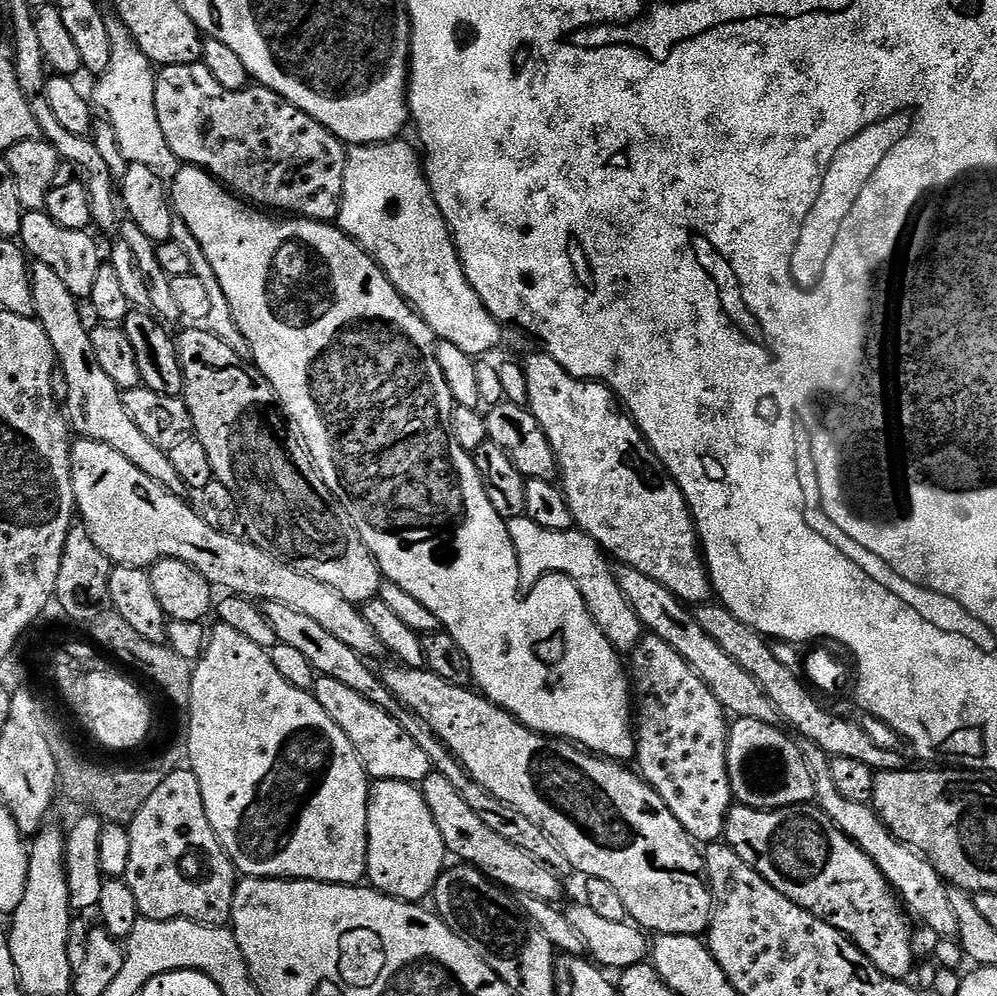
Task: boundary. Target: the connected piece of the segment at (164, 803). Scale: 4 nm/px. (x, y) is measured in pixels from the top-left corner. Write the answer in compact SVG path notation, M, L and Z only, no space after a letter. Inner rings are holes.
M186 769L169 771L164 777L164 781L154 794L150 795L142 810L133 816L131 823L127 825L128 837L130 838L130 866L126 866L126 874L123 879L127 880L130 890L134 890L134 898L138 902L138 910L141 917L146 920L192 920L195 924L211 924L213 926L224 926L231 921L232 907L234 906L234 894L238 883L238 873L236 865L228 857L228 851L220 844L220 839L216 837L214 826L210 826L210 818L206 814L206 806L202 802L202 786L198 778Z

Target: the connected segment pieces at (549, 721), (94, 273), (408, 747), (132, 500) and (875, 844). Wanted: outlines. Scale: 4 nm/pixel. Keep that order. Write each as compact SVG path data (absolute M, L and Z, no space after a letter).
M192 164L181 166L176 177L170 181L170 199L175 215L182 221L183 227L184 224L188 227L189 234L200 243L197 245L206 254L210 266L214 266L214 274L218 274L218 282L230 302L234 322L250 342L252 360L270 382L270 386L274 386L281 409L290 417L298 432L300 427L299 435L302 440L304 435L303 443L310 450L317 470L322 474L326 486L330 486L332 493L343 502L351 514L360 537L372 551L372 557L380 564L383 579L402 586L406 594L418 598L418 602L422 602L422 606L426 606L426 610L430 610L430 614L438 618L441 629L452 635L458 646L462 646L468 666L472 669L475 687L492 703L504 708L514 719L522 721L535 732L541 732L543 736L571 740L581 748L594 752L597 756L606 756L609 760L631 761L636 756L636 734L630 723L630 716L628 720L630 680L626 675L625 661L624 664L620 661L623 660L621 653L617 652L615 646L606 638L606 634L602 634L578 586L568 576L543 576L527 593L525 600L520 597L522 585L518 558L508 533L508 520L500 516L492 505L488 497L488 487L480 477L473 453L467 452L452 435L450 425L454 401L436 353L438 338L415 308L393 286L392 279L376 263L375 256L361 248L357 241L347 236L335 223L303 218L284 218L284 221L280 221L263 216L268 214L249 206L207 170L196 168Z
M28 210L22 218L22 230L18 240L33 261L50 266L50 270L54 270L54 274L58 274L58 278L66 282L66 290L70 290L70 294L77 298L88 298L94 290L94 280L98 278L102 263L100 248L92 234L88 230L79 232L66 226L58 226L58 222L54 222L54 218L50 218L47 211Z
M317 675L314 695L322 710L326 710L326 714L330 714L330 718L348 735L373 781L404 780L407 784L416 784L433 772L426 750L406 734L404 727L389 712L358 694L358 690L350 690L350 686L344 686L338 678Z
M77 439L72 446L72 485L79 519L88 525L88 533L94 538L94 544L98 546L98 550L102 550L102 554L111 558L113 565L125 564L131 568L148 570L159 560L181 560L194 566L194 570L202 573L209 584L217 589L228 588L224 590L238 596L247 596L253 602L282 602L314 618L314 622L319 622L330 634L334 634L334 638L346 642L346 646L350 646L350 650L354 650L359 656L373 658L372 656L385 655L384 643L364 617L363 611L342 598L342 594L338 594L334 586L326 586L326 582L318 582L318 578L310 578L310 574L302 574L302 570L290 566L285 560L279 560L269 552L263 552L257 544L247 539L235 540L235 535L214 530L214 526L207 524L193 505L192 509L186 501L180 500L184 498L177 493L154 482L150 474L142 474L142 470L138 470L138 466L130 462L130 458L122 458L118 450L97 440Z
M817 744L803 745L804 757L810 766L814 778L816 798L815 803L868 857L878 866L878 870L887 878L893 892L896 893L901 905L909 917L921 920L936 938L959 937L958 917L954 914L954 905L950 902L952 888L934 870L929 860L925 860L910 844L904 843L900 837L890 834L886 822L876 813L871 803L850 802L842 798L838 786L834 786L834 778L830 776L832 760Z

